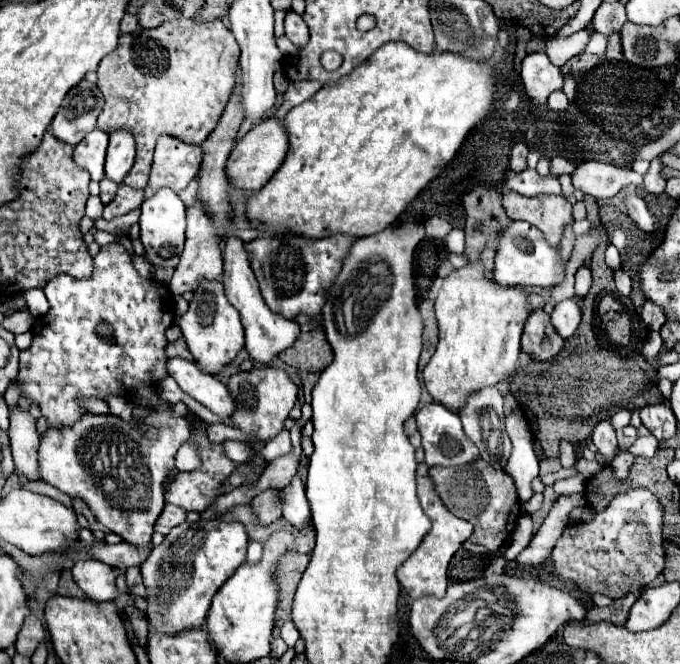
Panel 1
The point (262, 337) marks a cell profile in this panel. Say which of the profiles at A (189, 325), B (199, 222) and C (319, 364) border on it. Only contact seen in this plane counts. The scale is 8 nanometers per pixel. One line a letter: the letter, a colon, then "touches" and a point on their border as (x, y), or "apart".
A: touches (235, 309)
B: touches (221, 261)
C: touches (290, 346)

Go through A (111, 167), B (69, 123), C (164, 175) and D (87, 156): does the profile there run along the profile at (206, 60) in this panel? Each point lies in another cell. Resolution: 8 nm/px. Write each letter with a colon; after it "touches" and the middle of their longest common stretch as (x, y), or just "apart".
A: touches (135, 148)
B: touches (103, 103)
C: touches (174, 138)
D: touches (103, 130)

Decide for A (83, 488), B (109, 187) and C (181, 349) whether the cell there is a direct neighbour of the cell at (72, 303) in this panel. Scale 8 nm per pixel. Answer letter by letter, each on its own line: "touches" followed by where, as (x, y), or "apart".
A: touches (68, 426)
B: apart
C: touches (164, 350)

